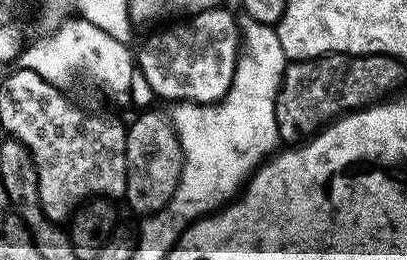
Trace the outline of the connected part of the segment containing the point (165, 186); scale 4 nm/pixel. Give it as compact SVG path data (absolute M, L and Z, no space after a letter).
M143 110L127 130L127 195L125 204L135 212L154 214L166 208L179 185L183 151L170 115Z

